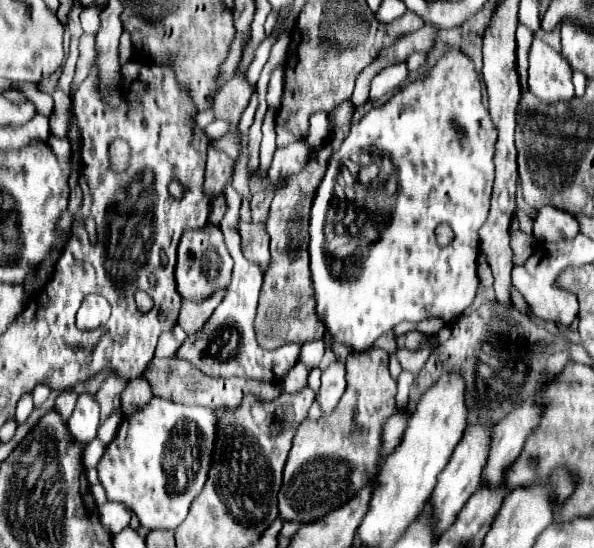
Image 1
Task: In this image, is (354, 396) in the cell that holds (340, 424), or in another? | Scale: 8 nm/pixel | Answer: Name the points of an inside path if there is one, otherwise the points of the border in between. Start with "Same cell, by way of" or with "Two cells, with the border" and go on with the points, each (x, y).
Same cell, by way of (345, 410)

